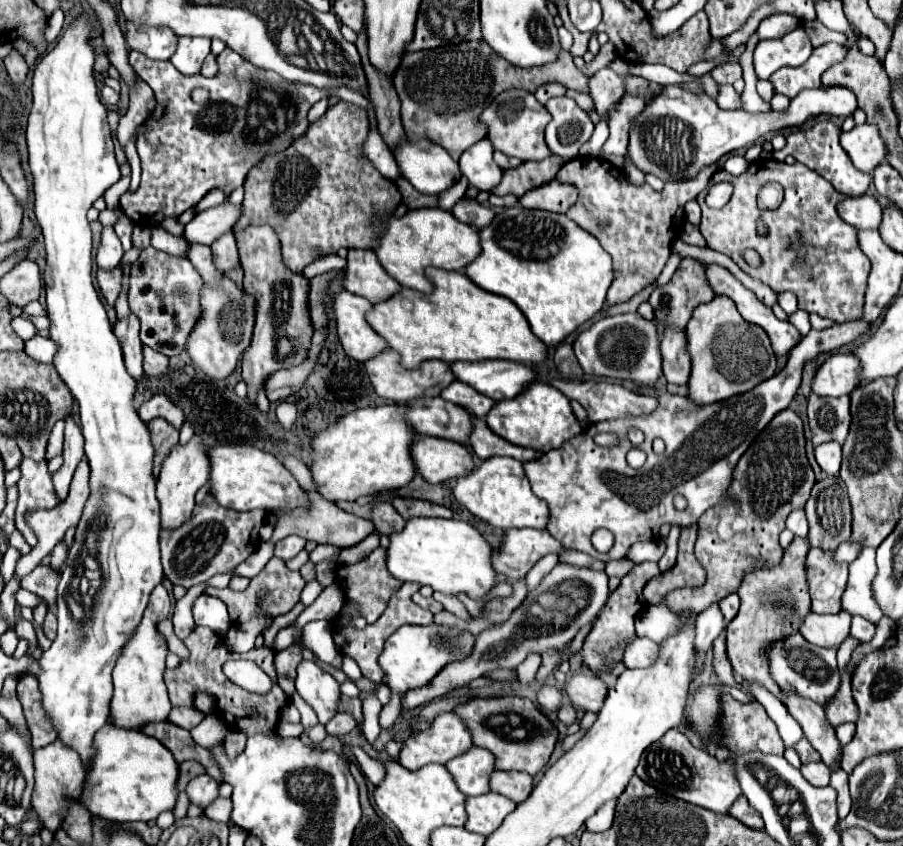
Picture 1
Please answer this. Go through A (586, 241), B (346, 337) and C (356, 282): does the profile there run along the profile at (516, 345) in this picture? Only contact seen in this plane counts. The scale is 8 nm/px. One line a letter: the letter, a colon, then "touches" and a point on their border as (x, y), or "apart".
A: touches (511, 301)
B: touches (373, 328)
C: touches (388, 297)

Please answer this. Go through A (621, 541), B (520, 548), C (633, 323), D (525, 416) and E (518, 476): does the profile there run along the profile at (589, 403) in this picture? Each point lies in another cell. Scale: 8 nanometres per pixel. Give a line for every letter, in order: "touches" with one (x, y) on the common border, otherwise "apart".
A: touches (627, 414)
B: apart
C: touches (602, 378)
D: touches (560, 391)
E: apart

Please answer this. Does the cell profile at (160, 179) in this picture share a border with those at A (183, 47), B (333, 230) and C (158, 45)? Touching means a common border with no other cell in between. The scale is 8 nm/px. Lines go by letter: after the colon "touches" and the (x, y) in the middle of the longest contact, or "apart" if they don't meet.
A: touches (179, 70)
B: touches (275, 152)
C: touches (149, 56)

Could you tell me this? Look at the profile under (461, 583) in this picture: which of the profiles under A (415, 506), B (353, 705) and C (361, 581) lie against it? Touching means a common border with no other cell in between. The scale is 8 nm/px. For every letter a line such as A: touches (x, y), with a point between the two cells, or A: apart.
A: touches (430, 516)
B: apart
C: touches (388, 569)

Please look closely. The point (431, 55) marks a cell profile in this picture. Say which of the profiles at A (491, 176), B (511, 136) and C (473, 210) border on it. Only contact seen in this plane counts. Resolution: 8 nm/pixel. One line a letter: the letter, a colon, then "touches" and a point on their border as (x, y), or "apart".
A: touches (470, 147)
B: touches (494, 98)
C: apart

